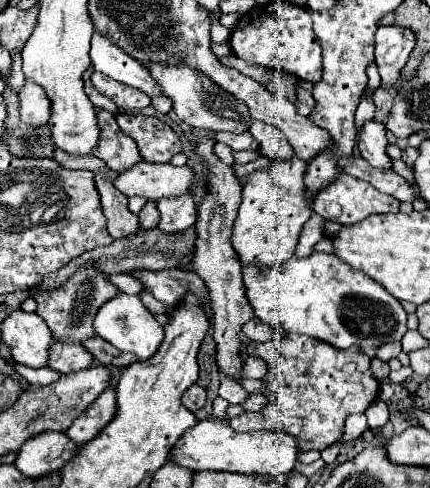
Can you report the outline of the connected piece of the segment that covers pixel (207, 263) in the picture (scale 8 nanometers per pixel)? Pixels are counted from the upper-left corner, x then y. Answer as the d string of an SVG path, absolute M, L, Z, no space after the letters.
M201 140L195 150L207 160L211 172L211 186L209 194L203 198L199 206L199 220L197 220L197 240L195 240L195 258L191 262L193 270L201 276L205 286L211 292L211 312L213 312L213 340L217 344L217 364L219 370L235 382L243 382L243 360L241 360L241 344L239 332L245 322L253 318L253 310L247 302L245 288L243 288L243 272L241 262L237 262L237 254L233 254L231 246L231 226L235 222L237 206L241 204L241 184L233 176L231 166L223 164L213 154L213 142Z

